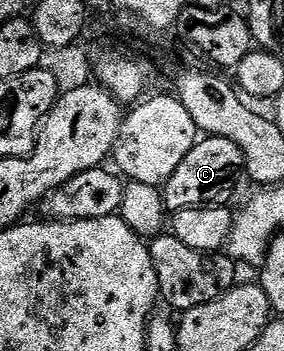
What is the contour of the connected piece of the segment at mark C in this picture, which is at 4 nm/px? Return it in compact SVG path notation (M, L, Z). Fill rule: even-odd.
M214 136L204 137L196 141L189 156L185 156L181 164L177 164L177 172L173 172L173 176L169 176L169 180L163 183L161 187L163 202L171 212L198 206L221 206L230 203L235 177L238 174L242 175L244 170L243 153L241 148L237 148L237 144L233 144L233 140Z

